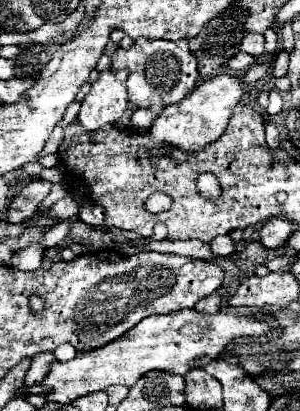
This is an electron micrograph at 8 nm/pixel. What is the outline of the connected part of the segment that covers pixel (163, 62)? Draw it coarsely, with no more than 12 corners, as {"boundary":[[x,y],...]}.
{"boundary":[[137,38],[111,70],[129,100],[161,112],[199,80],[187,40]]}

